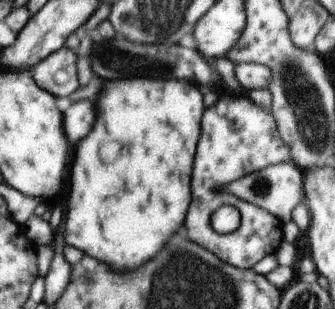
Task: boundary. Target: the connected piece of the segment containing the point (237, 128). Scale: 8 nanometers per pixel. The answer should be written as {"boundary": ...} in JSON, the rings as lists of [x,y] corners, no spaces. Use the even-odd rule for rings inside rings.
{"boundary":[[[239,95],[239,98],[229,98],[229,100],[219,100],[219,104],[207,107],[201,116],[201,134],[199,134],[199,142],[197,142],[197,152],[193,158],[193,166],[191,166],[191,202],[183,220],[185,232],[189,240],[195,240],[199,246],[207,248],[209,252],[215,252],[215,256],[219,256],[219,260],[227,260],[227,264],[241,269],[251,269],[264,256],[273,255],[281,242],[281,222],[278,217],[273,216],[264,208],[258,205],[247,203],[233,195],[215,194],[217,184],[225,184],[233,182],[237,178],[241,178],[246,174],[251,174],[265,168],[269,165],[277,164],[281,161],[289,161],[290,148],[282,141],[279,136],[277,122],[271,116],[269,111],[259,107],[248,97]],[[223,205],[234,206],[239,213],[240,221],[237,228],[233,232],[219,234],[213,230],[211,222],[211,213]]]}

